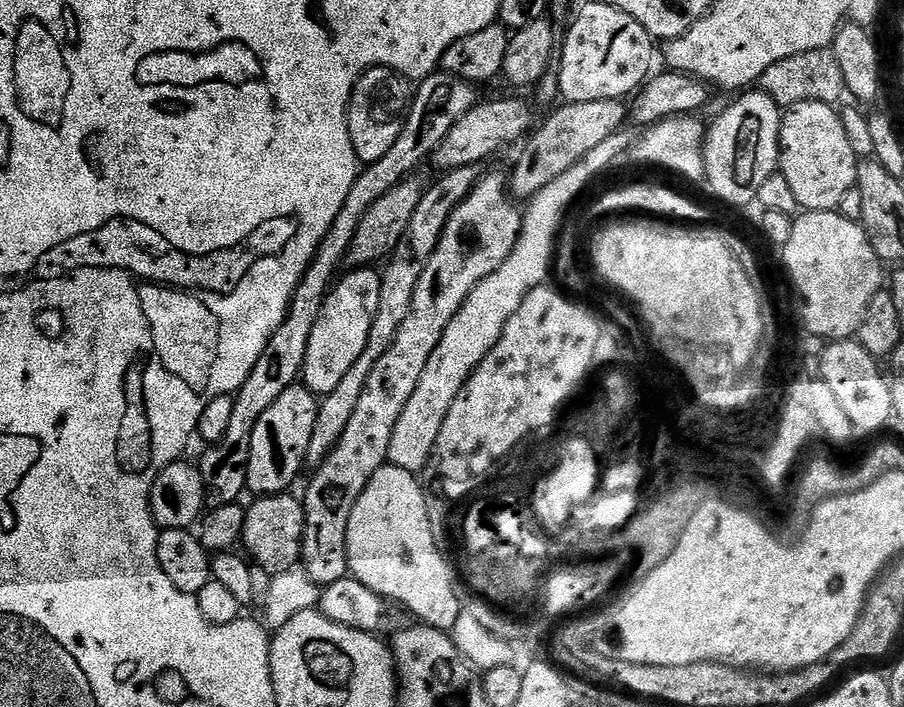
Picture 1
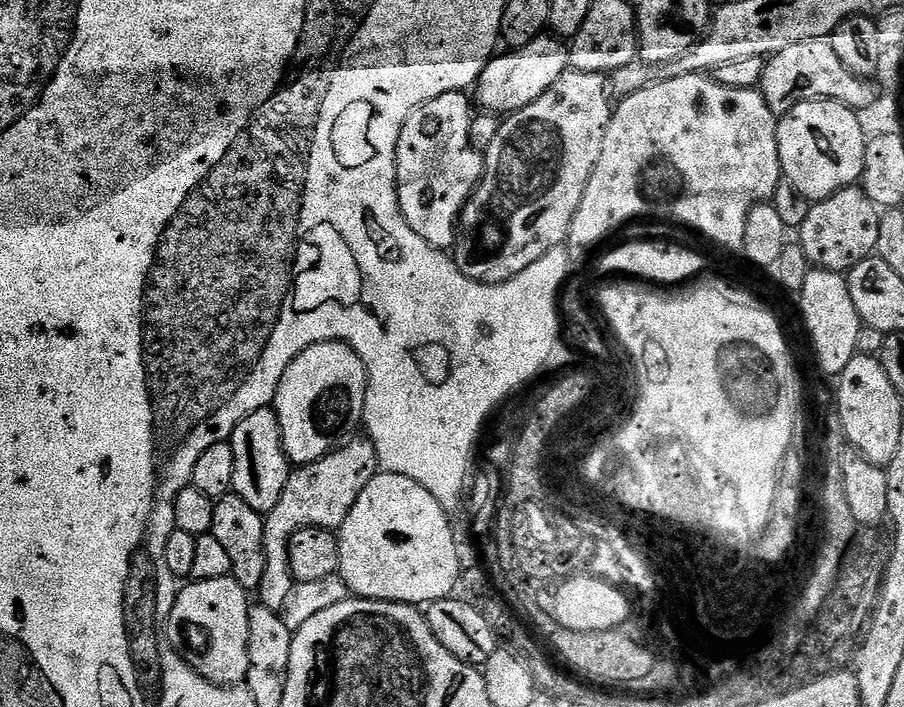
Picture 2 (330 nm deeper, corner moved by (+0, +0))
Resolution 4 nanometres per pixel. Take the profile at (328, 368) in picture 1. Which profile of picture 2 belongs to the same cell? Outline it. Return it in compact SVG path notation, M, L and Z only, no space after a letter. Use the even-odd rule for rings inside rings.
M331 340L302 350L302 354L286 366L274 401L289 461L296 466L318 462L318 458L355 437L356 427L359 429L364 422L367 393L368 371L350 345Z

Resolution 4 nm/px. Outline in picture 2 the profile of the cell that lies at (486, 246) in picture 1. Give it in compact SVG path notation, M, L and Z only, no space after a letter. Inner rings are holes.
M569 70L562 74L562 78L558 78L558 82L554 82L554 86L550 86L550 90L546 90L546 94L542 94L542 98L538 98L538 102L530 102L530 106L511 113L501 123L498 138L494 138L494 142L490 142L490 146L484 152L484 179L482 181L485 189L487 187L500 188L500 201L496 204L496 224L488 224L485 228L478 229L473 236L461 235L454 248L456 265L460 267L462 274L466 274L466 278L483 284L501 284L522 274L522 270L526 270L526 266L534 266L534 262L538 262L538 258L542 258L550 250L561 247L567 241L570 222L574 222L574 214L582 202L582 194L586 194L590 174L594 174L594 166L602 155L602 142L606 138L606 130L610 126L613 111L614 104L610 99L610 80L605 73Z

